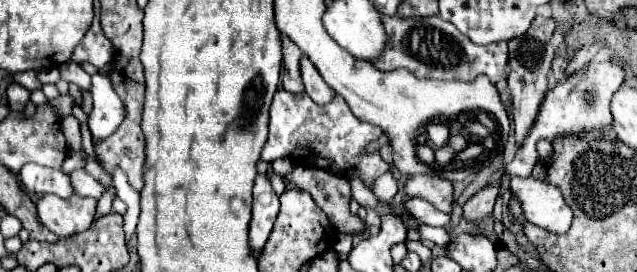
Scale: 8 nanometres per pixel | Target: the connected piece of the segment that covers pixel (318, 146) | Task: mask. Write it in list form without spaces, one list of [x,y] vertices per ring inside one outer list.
[[[277,90],[271,104],[271,122],[269,122],[269,138],[261,152],[261,160],[273,162],[277,158],[291,158],[295,162],[303,162],[309,158],[325,158],[331,160],[331,172],[335,176],[343,176],[347,180],[361,178],[365,186],[373,188],[375,178],[389,172],[389,164],[379,156],[379,152],[367,152],[367,146],[383,136],[383,130],[361,122],[353,116],[347,102],[341,96],[333,96],[327,104],[315,104],[307,94],[291,94],[287,90]]]

